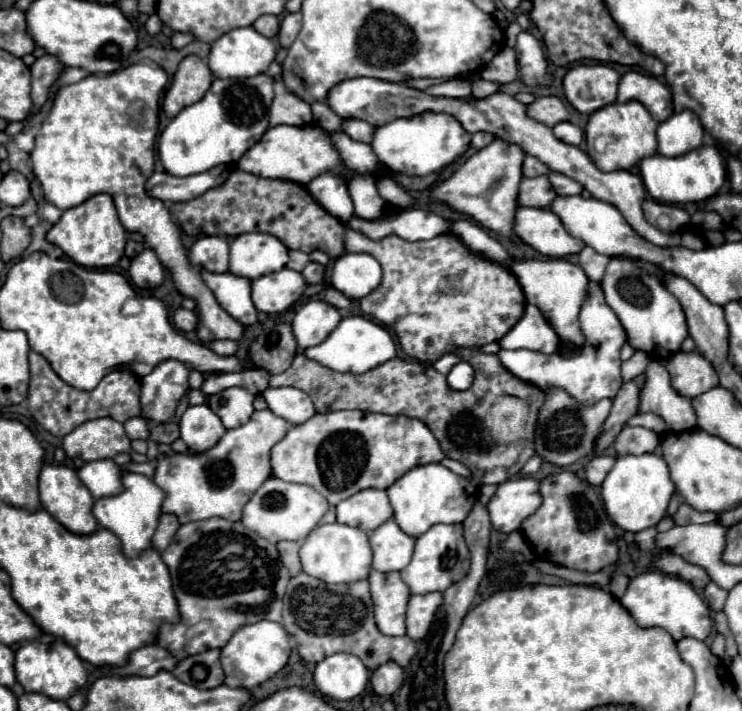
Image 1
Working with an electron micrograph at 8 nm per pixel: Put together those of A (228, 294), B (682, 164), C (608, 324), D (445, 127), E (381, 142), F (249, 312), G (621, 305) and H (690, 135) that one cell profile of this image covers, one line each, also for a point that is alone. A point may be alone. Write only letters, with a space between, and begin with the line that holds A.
A F
B
C
D E
G
H

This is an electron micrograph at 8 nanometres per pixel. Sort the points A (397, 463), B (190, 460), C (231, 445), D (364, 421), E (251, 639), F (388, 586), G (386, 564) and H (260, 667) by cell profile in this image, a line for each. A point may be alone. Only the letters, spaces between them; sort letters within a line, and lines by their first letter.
A D
B C
E H
F
G

